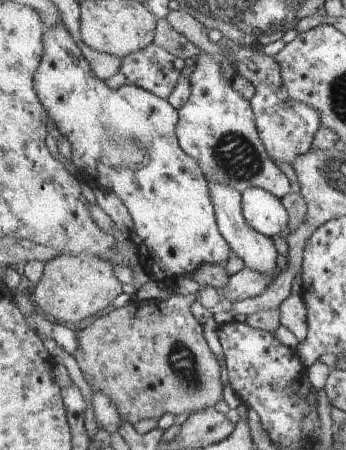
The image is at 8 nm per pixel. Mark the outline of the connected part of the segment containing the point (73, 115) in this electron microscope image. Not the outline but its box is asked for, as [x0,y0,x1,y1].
[34,21,235,283]

